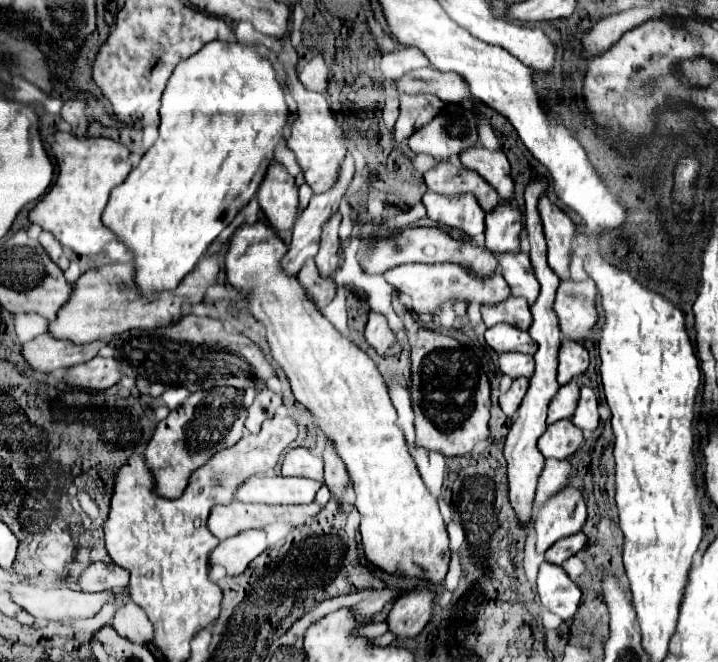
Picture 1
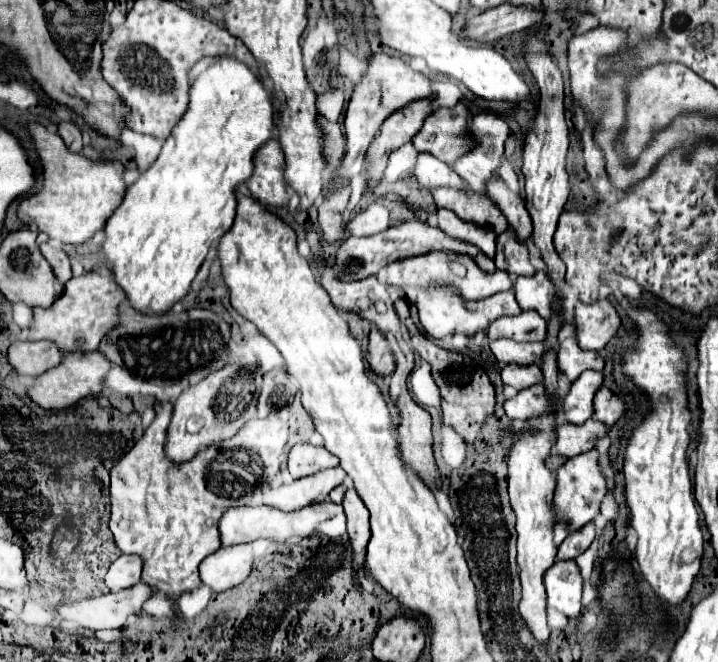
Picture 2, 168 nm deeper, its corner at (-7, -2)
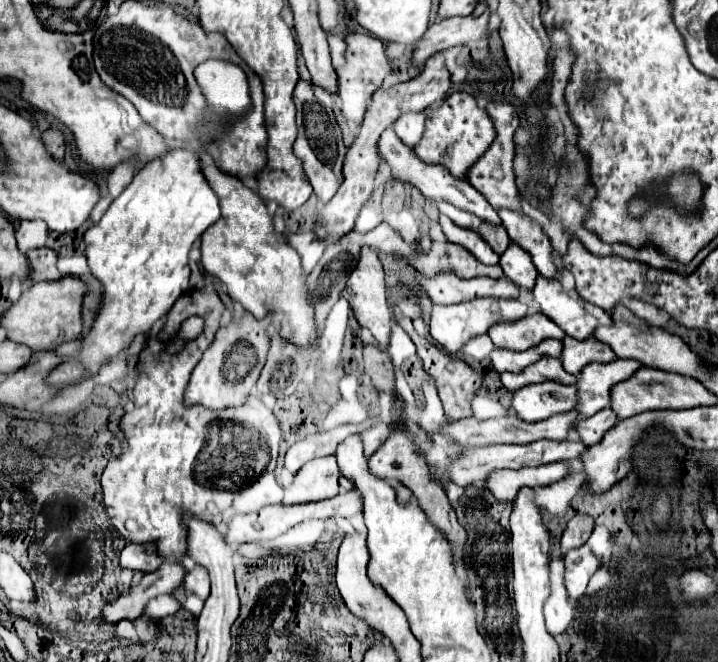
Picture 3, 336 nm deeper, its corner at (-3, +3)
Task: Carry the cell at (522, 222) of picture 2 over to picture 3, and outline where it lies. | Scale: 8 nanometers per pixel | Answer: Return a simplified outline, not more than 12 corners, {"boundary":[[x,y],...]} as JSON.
{"boundary":[[498,213],[510,239],[530,253],[538,273],[558,273],[552,245],[532,217]]}

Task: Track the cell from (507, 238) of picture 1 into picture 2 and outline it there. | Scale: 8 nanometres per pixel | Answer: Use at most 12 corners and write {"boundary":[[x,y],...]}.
{"boundary":[[512,230],[500,234],[494,262],[498,270],[532,276],[528,248]]}

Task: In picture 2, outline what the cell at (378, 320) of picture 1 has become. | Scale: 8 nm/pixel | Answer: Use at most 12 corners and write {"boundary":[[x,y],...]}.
{"boundary":[[370,330],[366,360],[382,378],[392,374],[388,342]]}

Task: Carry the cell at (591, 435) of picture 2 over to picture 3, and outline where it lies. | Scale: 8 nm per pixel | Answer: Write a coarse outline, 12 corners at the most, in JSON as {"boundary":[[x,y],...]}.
{"boundary":[[602,409],[574,425],[588,447],[616,423],[612,409]]}

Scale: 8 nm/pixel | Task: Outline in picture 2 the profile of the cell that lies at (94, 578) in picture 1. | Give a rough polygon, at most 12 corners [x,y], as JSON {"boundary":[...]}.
{"boundary":[[120,556],[106,574],[116,592],[140,582],[142,558]]}

